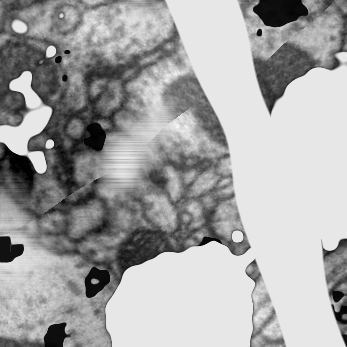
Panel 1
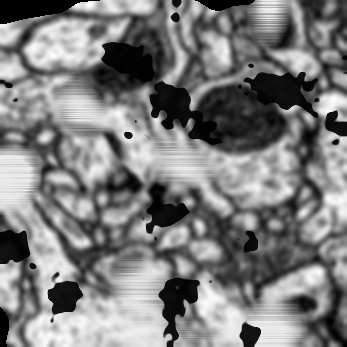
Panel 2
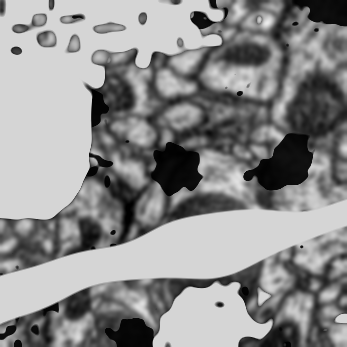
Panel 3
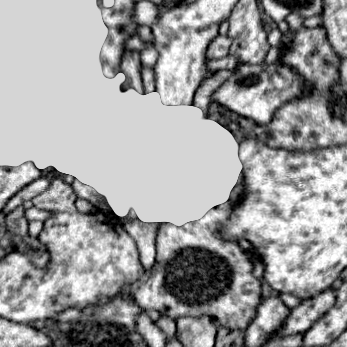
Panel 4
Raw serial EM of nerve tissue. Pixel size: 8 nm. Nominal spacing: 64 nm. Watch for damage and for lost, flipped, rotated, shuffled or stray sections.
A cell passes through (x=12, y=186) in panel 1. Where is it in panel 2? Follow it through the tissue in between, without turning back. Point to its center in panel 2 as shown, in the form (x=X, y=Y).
(x=303, y=293)

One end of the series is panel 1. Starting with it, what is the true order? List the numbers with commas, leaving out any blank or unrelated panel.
1, 3, 2, 4

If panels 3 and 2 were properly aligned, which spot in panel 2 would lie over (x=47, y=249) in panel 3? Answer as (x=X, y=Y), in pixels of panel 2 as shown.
(x=46, y=135)

